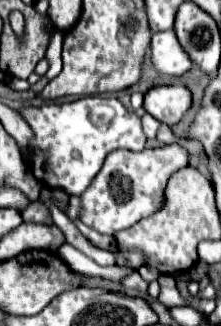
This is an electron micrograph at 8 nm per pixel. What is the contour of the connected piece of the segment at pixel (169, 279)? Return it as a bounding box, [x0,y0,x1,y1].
[158,275,189,308]

